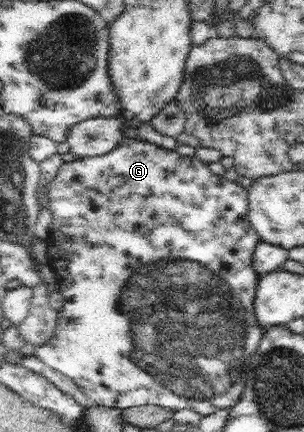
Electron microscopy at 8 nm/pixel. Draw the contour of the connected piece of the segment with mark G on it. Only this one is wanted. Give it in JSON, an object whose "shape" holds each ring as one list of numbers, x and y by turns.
{"shape":[[126,135,122,144,111,153,96,157,79,158,64,163,58,175,48,185,51,199,50,209,54,223,48,238,50,264,58,280,60,293,66,298,60,311,58,328,50,342,36,347,43,363,54,367,64,377,71,377,90,397,93,405,104,405,120,409,154,404,176,411,192,408,202,416,216,414,222,408,237,406,249,385,250,360,260,349,267,332,258,320,256,303,261,283,260,272,254,265,258,246,263,242,261,233,250,218,250,190,242,181,231,181,223,175,216,175,210,165,199,156,182,157,174,149,160,147,136,137]]}

